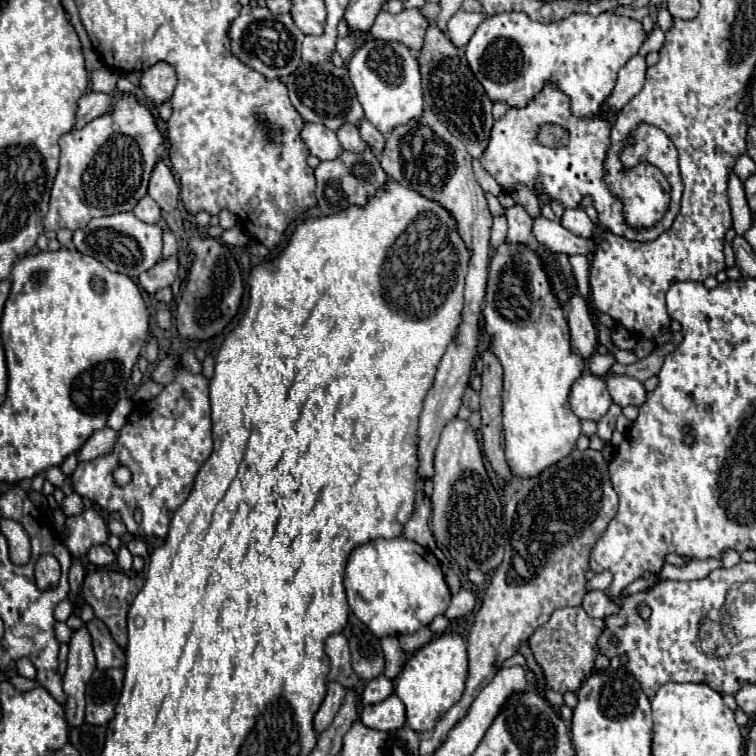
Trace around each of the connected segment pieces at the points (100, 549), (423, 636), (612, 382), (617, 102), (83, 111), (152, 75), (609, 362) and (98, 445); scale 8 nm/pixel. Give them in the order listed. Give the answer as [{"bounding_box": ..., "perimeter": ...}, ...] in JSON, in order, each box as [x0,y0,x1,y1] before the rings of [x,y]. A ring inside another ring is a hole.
[{"bounding_box":[87,544,115,568],"perimeter":[[[99,544],[99,546],[93,546],[93,548],[89,550],[89,554],[87,554],[87,560],[89,560],[91,564],[95,564],[95,566],[101,566],[101,568],[105,568],[105,566],[113,564],[113,560],[115,560],[115,554],[113,554],[113,550],[111,550],[107,544]]]},{"bounding_box":[399,626,433,654],"perimeter":[[[425,626],[425,628],[421,628],[421,630],[417,630],[415,634],[399,636],[399,640],[401,640],[401,648],[403,648],[407,654],[417,652],[417,650],[419,650],[419,648],[423,648],[431,638],[433,638],[433,632],[431,632],[427,626]]]},{"bounding_box":[605,372,647,406],"perimeter":[[[611,372],[611,376],[607,376],[605,384],[607,384],[611,398],[637,398],[637,406],[641,406],[645,402],[647,392],[645,392],[643,384],[631,376]]]},{"bounding_box":[607,54,647,112],"perimeter":[[[641,54],[631,56],[629,62],[619,70],[617,84],[611,92],[611,96],[607,98],[607,108],[611,112],[621,110],[633,96],[637,96],[641,92],[643,82],[645,82],[645,72],[647,72],[645,56],[641,56]]]},{"bounding_box":[75,92,111,128],"perimeter":[[[87,92],[79,98],[77,102],[77,120],[75,120],[75,128],[83,128],[87,122],[91,122],[93,118],[105,114],[111,110],[111,96],[109,94],[101,94],[101,92]]]},{"bounding_box":[141,64,177,104],"perimeter":[[[153,64],[151,68],[147,68],[141,76],[141,90],[145,94],[147,100],[163,104],[165,100],[171,98],[173,90],[177,84],[177,76],[175,76],[175,68],[171,64]]]},{"bounding_box":[589,352,615,376],"perimeter":[[[607,352],[607,354],[595,354],[591,360],[589,360],[589,370],[597,376],[605,376],[605,370],[609,370],[611,366],[615,364],[615,356],[613,352]]]},{"bounding_box":[77,426,117,462],"perimeter":[[[107,426],[101,432],[93,432],[93,436],[89,436],[89,440],[77,452],[77,458],[81,462],[87,462],[87,460],[93,460],[101,454],[107,454],[111,450],[111,446],[115,444],[115,438],[117,438],[117,432]]]}]

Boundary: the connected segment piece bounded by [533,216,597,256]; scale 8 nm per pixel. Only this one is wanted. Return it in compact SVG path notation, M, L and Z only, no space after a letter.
M539 218L537 224L533 226L533 234L535 238L547 246L551 252L563 252L563 254L593 254L595 252L595 240L593 238L581 238L571 234L567 228L563 228L559 224L559 220L547 220L547 218Z

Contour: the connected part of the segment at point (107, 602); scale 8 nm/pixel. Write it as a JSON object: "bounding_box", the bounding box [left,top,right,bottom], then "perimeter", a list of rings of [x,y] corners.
{"bounding_box":[81,570,143,648],"perimeter":[[[95,570],[85,576],[85,584],[81,590],[81,598],[93,608],[95,618],[107,624],[111,630],[113,640],[125,648],[127,646],[127,612],[137,596],[137,592],[143,588],[143,578],[139,574],[125,574],[125,572],[111,572],[111,570]]]}

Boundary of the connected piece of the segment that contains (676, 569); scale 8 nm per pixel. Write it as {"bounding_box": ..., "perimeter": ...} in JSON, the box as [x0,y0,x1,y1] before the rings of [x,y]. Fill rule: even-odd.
{"bounding_box":[657,558,721,580],"perimeter":[[[707,558],[707,560],[685,560],[683,566],[673,566],[673,564],[663,564],[661,572],[657,574],[659,578],[669,578],[669,580],[699,580],[705,578],[711,570],[719,568],[721,560],[717,558]]]}

